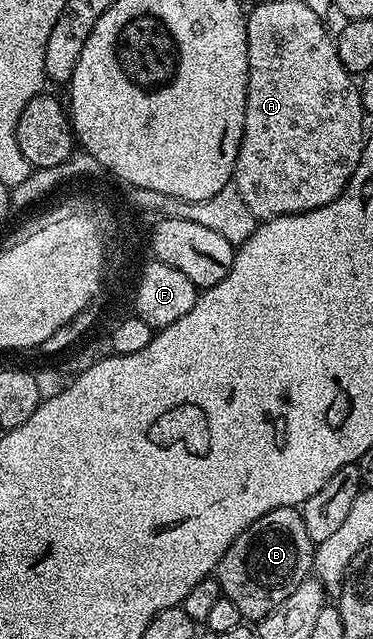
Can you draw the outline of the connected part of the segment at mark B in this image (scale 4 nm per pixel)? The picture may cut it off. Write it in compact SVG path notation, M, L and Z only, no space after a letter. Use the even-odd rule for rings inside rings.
M286 506L265 512L261 520L249 524L249 528L233 540L225 556L221 556L217 577L223 597L233 600L233 604L241 608L244 619L265 617L281 604L281 600L293 596L293 588L312 573L315 548L316 543L309 540L305 520L296 507Z

